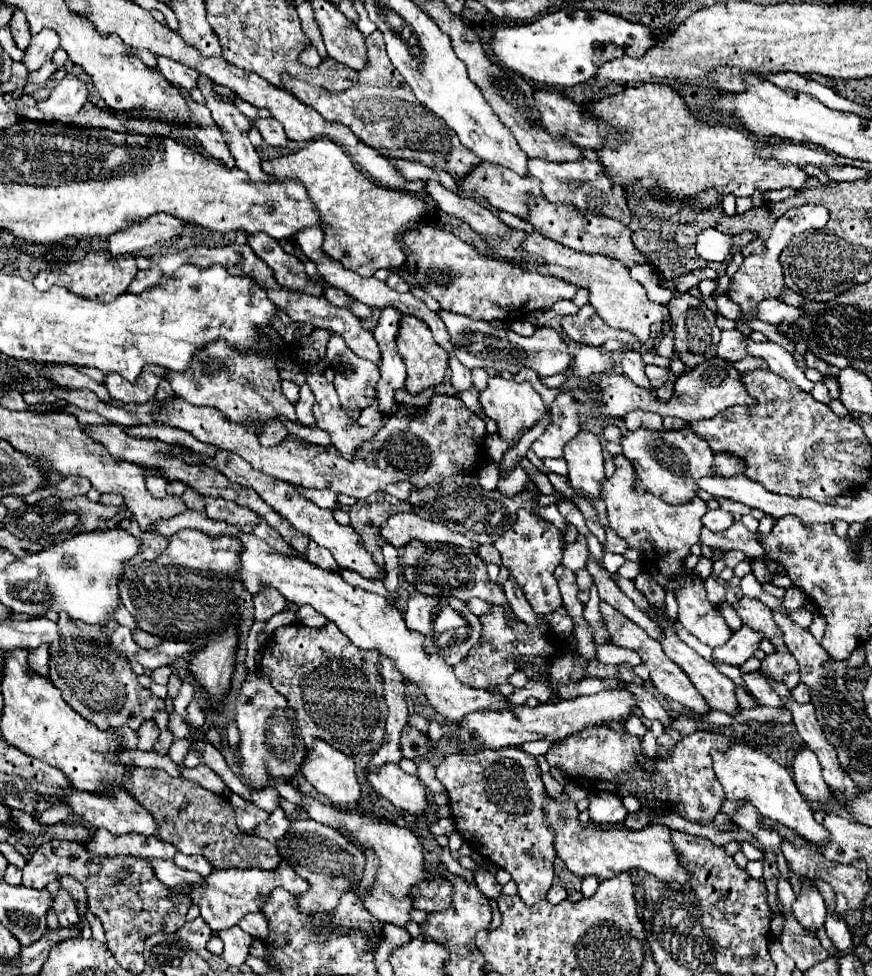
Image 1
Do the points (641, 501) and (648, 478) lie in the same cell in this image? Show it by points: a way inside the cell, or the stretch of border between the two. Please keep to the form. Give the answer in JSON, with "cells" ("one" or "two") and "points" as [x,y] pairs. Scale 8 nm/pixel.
{"cells":"two","points":[[622,453],[633,465],[633,470],[636,470],[637,490],[649,491],[668,505],[682,505]]}

